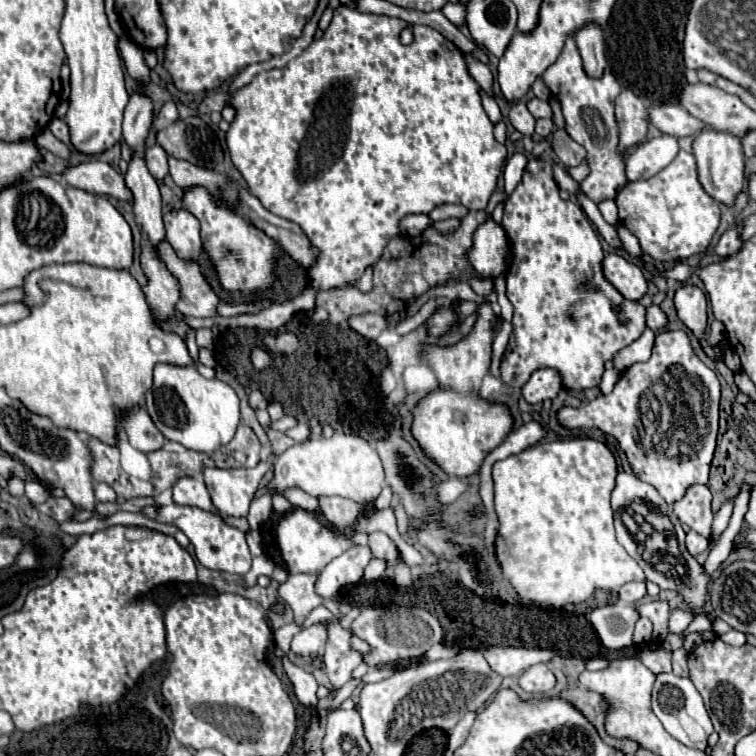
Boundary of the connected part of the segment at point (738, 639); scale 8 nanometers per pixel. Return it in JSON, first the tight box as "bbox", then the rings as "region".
{"bbox":[720,629,747,647],"region":[[[734,629],[721,635],[720,638],[725,643],[734,647],[741,647],[747,642],[745,634],[738,632]]]}

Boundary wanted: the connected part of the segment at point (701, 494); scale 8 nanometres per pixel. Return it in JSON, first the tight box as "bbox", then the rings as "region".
{"bbox":[673,484,713,538],"region":[[[703,484],[689,486],[685,496],[677,500],[677,504],[673,504],[673,512],[691,530],[709,538],[713,512],[711,512],[711,492],[707,486]]]}

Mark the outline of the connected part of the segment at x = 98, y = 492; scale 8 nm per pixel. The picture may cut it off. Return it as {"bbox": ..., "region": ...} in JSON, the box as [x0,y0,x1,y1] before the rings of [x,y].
{"bbox":[93,482,117,502],"region":[[[97,482],[93,488],[95,488],[95,498],[97,498],[97,502],[117,502],[117,494],[115,494],[113,488],[109,488],[107,484]]]}

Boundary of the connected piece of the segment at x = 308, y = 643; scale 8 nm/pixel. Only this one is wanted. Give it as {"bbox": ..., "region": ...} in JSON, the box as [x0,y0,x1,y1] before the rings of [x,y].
{"bbox":[291,622,327,668],"region":[[[319,622],[319,624],[313,624],[309,628],[303,628],[291,640],[291,652],[299,654],[299,656],[309,656],[313,660],[313,668],[321,668],[319,652],[325,648],[325,642],[327,642],[325,624],[327,622]]]}

